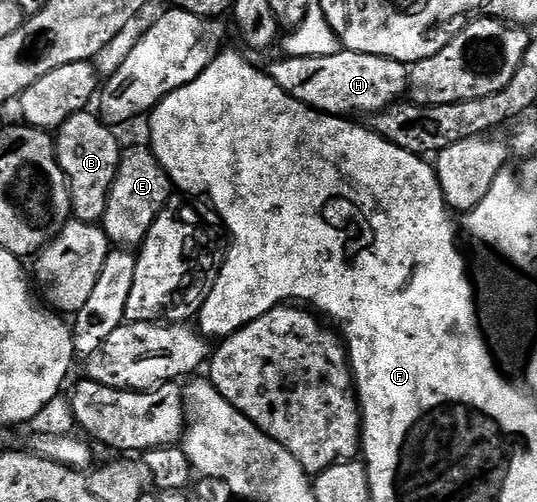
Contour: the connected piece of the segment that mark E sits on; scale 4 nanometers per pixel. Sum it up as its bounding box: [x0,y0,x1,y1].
[100,147,172,249]

